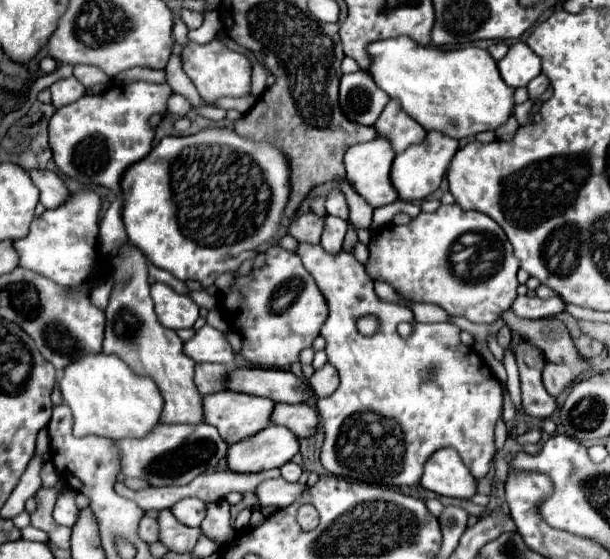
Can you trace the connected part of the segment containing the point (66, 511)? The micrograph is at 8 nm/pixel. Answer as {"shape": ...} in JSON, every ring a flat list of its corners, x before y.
{"shape":[[66,487,66,491,58,497,56,507,54,507,54,521,56,521,56,525,72,527,76,523,76,515,78,515,78,507,74,503,76,495,78,495,76,489]]}

